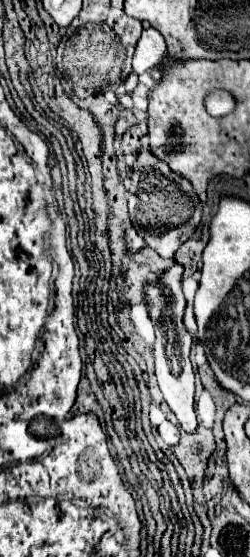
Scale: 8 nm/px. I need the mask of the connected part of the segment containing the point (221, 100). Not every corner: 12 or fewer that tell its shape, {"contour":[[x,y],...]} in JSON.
{"contour":[[226,90],[206,96],[210,116],[226,116],[234,110],[234,98]]}

